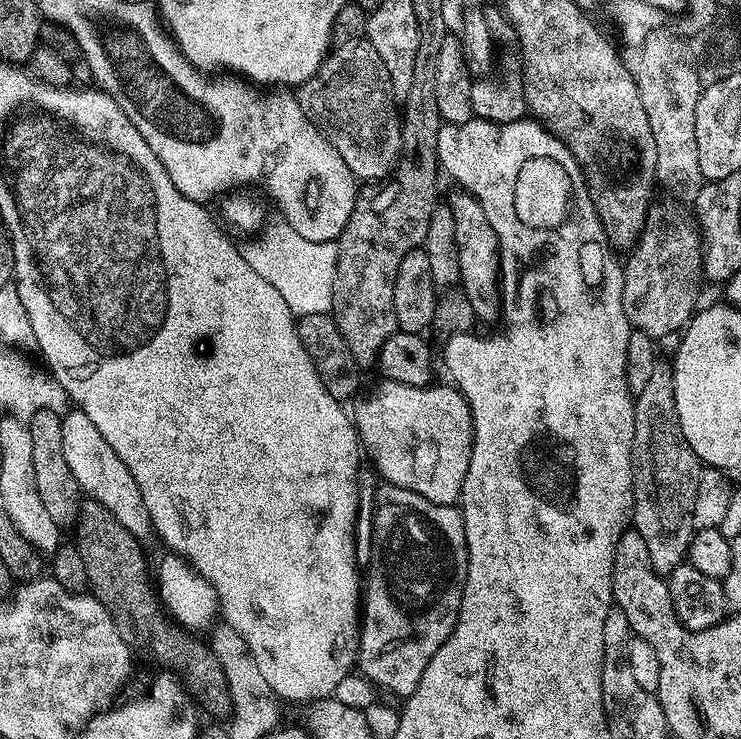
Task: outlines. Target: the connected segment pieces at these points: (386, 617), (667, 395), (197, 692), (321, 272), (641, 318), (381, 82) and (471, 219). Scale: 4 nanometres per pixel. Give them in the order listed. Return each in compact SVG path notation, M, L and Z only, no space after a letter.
M381 483L381 488L377 487L374 492L374 507L372 510L372 553L366 565L366 583L362 588L362 627L360 629L360 650L358 653L358 672L359 675L365 676L366 679L372 681L377 689L393 692L399 698L407 698L410 694L414 694L414 690L418 690L418 682L422 682L422 670L426 670L426 666L430 662L430 658L434 658L434 654L438 650L438 646L442 646L442 642L446 642L446 638L450 638L450 634L456 625L456 619L460 613L460 594L462 591L459 583L452 584L445 590L441 596L436 596L432 600L432 604L428 604L428 580L424 576L420 576L408 588L408 604L412 609L403 608L396 601L396 596L392 593L392 588L388 585L388 576L384 572L456 572L457 577L464 577L466 574L466 566L468 565L468 547L466 546L466 530L464 529L464 519L460 513L459 507L450 504L435 504L426 498L422 498L418 494L414 494L405 488L399 488L393 484Z
M660 358L646 387L634 396L634 438L631 442L634 502L630 522L633 531L641 534L650 553L651 568L662 577L667 577L683 563L694 531L694 494L702 466L683 439L674 406L672 365Z
M87 498L80 501L80 512L76 516L74 525L75 532L74 543L78 554L82 556L83 565L86 566L87 591L90 595L112 615L117 625L125 626L124 624L129 624L132 628L141 628L142 631L148 632L148 648L152 651L153 658L164 667L161 669L167 670L169 673L179 677L184 687L194 697L195 703L202 706L202 708L204 704L205 710L212 715L212 718L220 718L216 716L231 717L233 712L232 700L228 695L226 678L223 676L222 666L219 665L218 658L215 657L209 645L203 639L202 641L195 640L192 637L195 635L189 634L179 624L169 622L166 619L165 613L162 611L161 605L154 595L154 584L150 579L150 568L148 572L147 566L144 565L144 556L136 549L137 541L132 533L127 532L112 517L110 510L106 510L97 500Z
M272 224L249 248L246 255L250 266L282 294L282 298L293 317L306 314L331 313L334 298L334 274L338 262L338 246L335 240L330 242L309 242L288 224Z
M656 202L649 207L644 229L627 253L628 261L625 259L622 264L622 310L635 331L653 338L679 333L687 325L697 311L696 299L702 285L702 254L697 225L691 219L684 220L683 207L667 203Z
M361 38L351 44L333 47L324 57L319 70L300 85L298 99L310 122L314 122L314 126L330 142L330 146L334 146L334 150L342 154L342 162L350 166L357 181L384 182L393 175L400 154L402 116L398 111L397 97L392 91L392 80L367 39Z
M456 190L446 201L446 207L454 222L454 246L458 246L458 270L460 271L459 287L464 288L468 299L467 307L477 321L492 320L501 315L500 281L498 279L498 261L500 247L496 242L490 222L486 222L486 210L468 192Z

